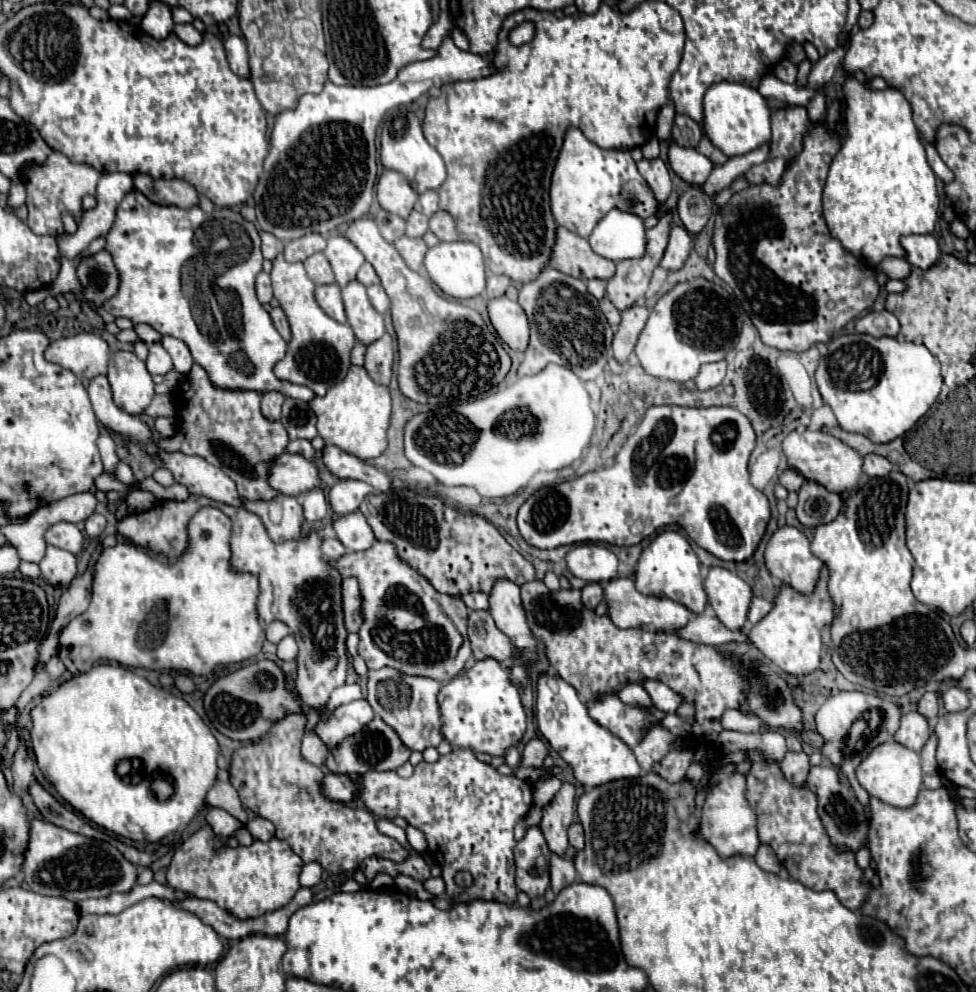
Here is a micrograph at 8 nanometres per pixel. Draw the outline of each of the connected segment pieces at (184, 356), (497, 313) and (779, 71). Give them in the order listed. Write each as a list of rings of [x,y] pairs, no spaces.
[[[163,336],[161,344],[171,354],[175,370],[181,372],[181,374],[187,374],[191,370],[191,366],[193,366],[193,358],[191,358],[191,352],[185,346],[185,342],[181,342],[179,338],[173,338],[173,336]]]
[[[499,296],[489,300],[487,304],[489,320],[501,340],[509,344],[513,350],[523,352],[529,344],[529,322],[519,302],[509,300],[507,296]]]
[[[785,58],[785,60],[781,60],[781,62],[779,62],[779,64],[773,68],[773,74],[775,74],[775,76],[781,80],[781,82],[787,82],[787,84],[795,84],[797,66]]]

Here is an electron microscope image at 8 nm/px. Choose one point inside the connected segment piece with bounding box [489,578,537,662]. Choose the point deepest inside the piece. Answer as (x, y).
(505, 606)

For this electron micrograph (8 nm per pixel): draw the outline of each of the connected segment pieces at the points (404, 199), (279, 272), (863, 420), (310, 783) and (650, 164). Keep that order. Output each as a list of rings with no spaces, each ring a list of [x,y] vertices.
[[[385,170],[377,182],[377,200],[383,210],[407,218],[413,210],[419,194],[411,188],[401,172]]]
[[[279,254],[273,260],[271,268],[271,282],[273,282],[273,294],[279,300],[279,306],[287,314],[287,320],[291,324],[291,340],[287,344],[285,358],[279,360],[273,366],[273,372],[277,378],[293,384],[301,384],[311,388],[317,396],[323,396],[329,386],[335,386],[341,382],[349,370],[349,354],[355,344],[355,334],[349,324],[341,324],[333,318],[329,318],[321,306],[317,304],[313,290],[315,284],[307,276],[301,262],[287,262],[283,254]]]
[[[841,334],[835,336],[827,348],[829,354],[821,358],[815,380],[823,400],[835,412],[839,426],[847,432],[863,434],[873,442],[891,442],[911,430],[941,392],[943,380],[939,374],[939,360],[923,344],[899,342],[889,336],[873,338],[869,334]]]
[[[291,714],[285,720],[277,722],[259,744],[241,746],[239,750],[233,752],[229,780],[233,788],[239,792],[241,804],[253,814],[271,820],[277,828],[277,838],[285,840],[291,846],[291,850],[303,858],[303,862],[317,860],[329,874],[355,872],[361,866],[361,862],[369,856],[381,856],[393,862],[403,862],[409,856],[409,852],[395,838],[389,838],[377,830],[375,816],[369,810],[353,808],[343,802],[333,802],[321,794],[321,780],[323,780],[321,768],[305,762],[299,754],[303,730],[305,730],[305,716]]]
[[[643,158],[641,162],[637,162],[637,168],[643,174],[643,178],[647,180],[649,188],[653,190],[653,196],[655,196],[655,200],[659,204],[659,210],[661,210],[663,204],[667,202],[669,194],[671,194],[671,188],[673,188],[665,162],[661,158],[655,158],[655,160],[645,160]]]

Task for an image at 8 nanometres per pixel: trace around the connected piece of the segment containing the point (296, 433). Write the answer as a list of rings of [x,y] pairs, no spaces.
[[[285,398],[283,414],[281,414],[279,422],[285,426],[291,440],[295,440],[295,438],[313,440],[317,436],[317,428],[315,428],[317,418],[307,402],[301,402],[295,398]]]

